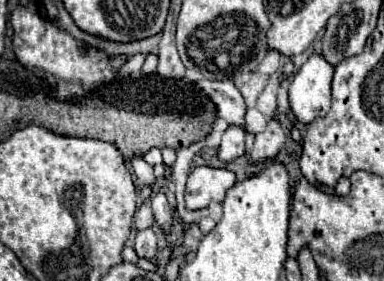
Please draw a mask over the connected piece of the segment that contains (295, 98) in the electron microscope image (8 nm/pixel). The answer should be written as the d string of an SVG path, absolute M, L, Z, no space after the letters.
M315 52L299 68L297 76L291 78L289 106L299 122L309 124L329 112L333 70L333 64L329 64L321 52Z

